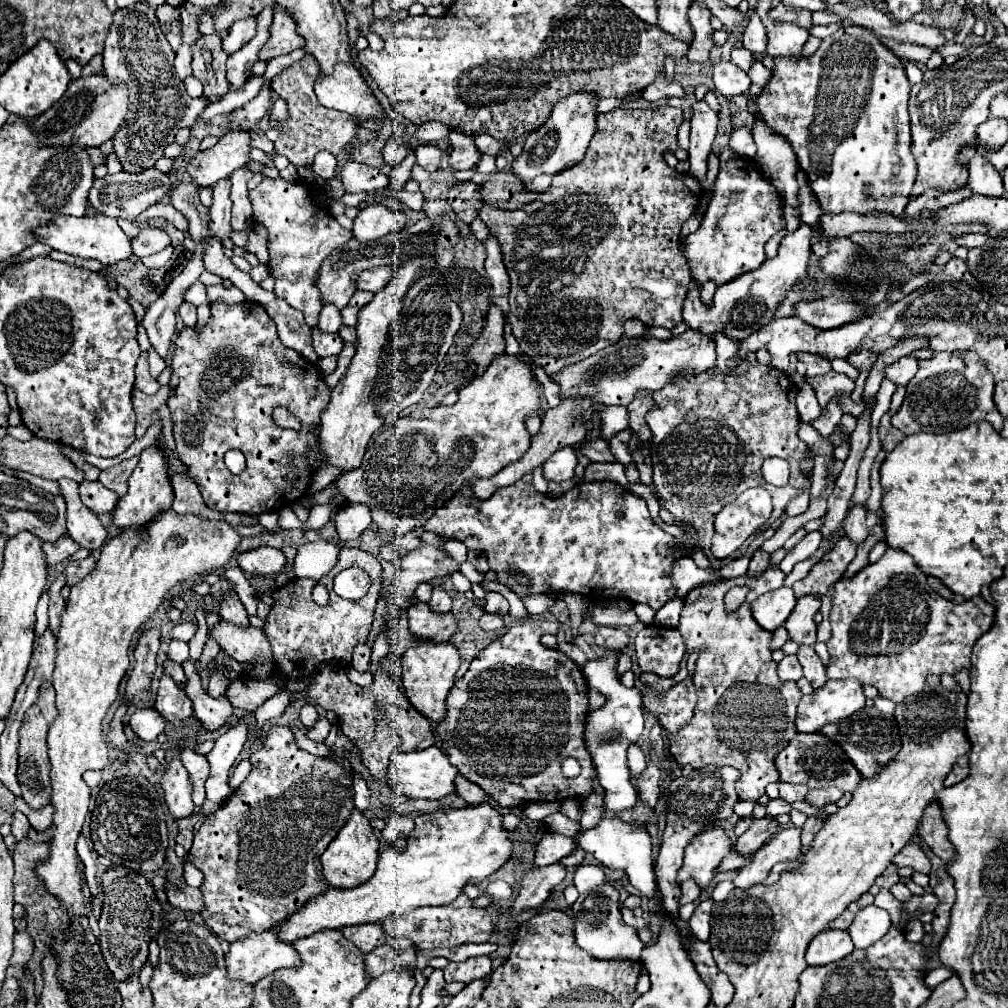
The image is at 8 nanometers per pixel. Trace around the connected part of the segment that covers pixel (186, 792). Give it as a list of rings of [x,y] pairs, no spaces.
[[[171,760],[165,766],[161,786],[165,792],[165,802],[169,806],[169,812],[175,818],[185,818],[195,812],[195,804],[191,800],[193,782],[189,780],[189,772],[185,772],[185,766],[179,760]]]

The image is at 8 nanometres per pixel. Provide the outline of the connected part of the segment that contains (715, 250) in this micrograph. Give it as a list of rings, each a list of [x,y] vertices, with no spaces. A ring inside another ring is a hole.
[[[723,148],[721,168],[709,208],[699,230],[687,236],[687,246],[681,246],[681,250],[697,284],[705,284],[707,280],[725,284],[743,272],[757,270],[765,262],[765,242],[783,228],[783,200],[777,196],[777,190],[757,176],[757,170],[751,164],[741,166],[737,154],[729,152],[725,160]]]

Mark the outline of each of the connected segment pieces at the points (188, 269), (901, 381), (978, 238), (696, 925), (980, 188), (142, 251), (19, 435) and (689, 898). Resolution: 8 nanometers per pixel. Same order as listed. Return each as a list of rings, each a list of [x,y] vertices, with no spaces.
[[[207,238],[197,244],[195,254],[191,256],[191,260],[183,268],[183,272],[171,280],[171,284],[163,292],[163,296],[147,308],[143,326],[149,334],[153,348],[157,350],[157,354],[161,358],[167,358],[169,346],[171,346],[173,338],[177,336],[175,334],[175,310],[181,306],[183,294],[187,292],[187,288],[191,288],[197,282],[197,278],[201,276],[201,272],[205,270],[205,264],[203,264],[205,248],[207,248]]]
[[[905,356],[905,358],[899,358],[897,362],[893,362],[885,370],[885,376],[899,386],[907,386],[909,380],[917,374],[917,368],[919,368],[919,360],[913,356]]]
[[[961,234],[959,238],[957,238],[957,244],[959,246],[967,246],[967,248],[975,248],[975,246],[981,246],[981,244],[985,244],[989,240],[989,234]]]
[[[703,900],[699,902],[699,906],[695,908],[691,920],[689,920],[689,928],[693,932],[693,936],[697,936],[699,940],[707,940],[709,938],[709,930],[711,930],[711,906],[713,900]]]
[[[967,150],[961,158],[967,158],[969,162],[969,188],[973,194],[981,196],[1003,196],[1005,188],[1001,184],[1001,174],[979,154]]]
[[[143,230],[133,240],[133,250],[139,258],[145,258],[145,256],[151,256],[155,252],[161,252],[169,244],[171,244],[171,238],[165,230]]]
[[[24,424],[9,426],[8,434],[23,442],[29,441],[33,437],[32,432]]]
[[[687,880],[685,884],[681,884],[681,906],[687,902],[695,902],[699,894],[701,894],[701,888],[693,884],[693,880]]]

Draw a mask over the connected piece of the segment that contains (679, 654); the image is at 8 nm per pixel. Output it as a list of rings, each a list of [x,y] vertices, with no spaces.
[[[647,626],[635,636],[637,662],[643,672],[653,672],[671,678],[679,672],[679,662],[685,654],[681,634],[673,628]]]

